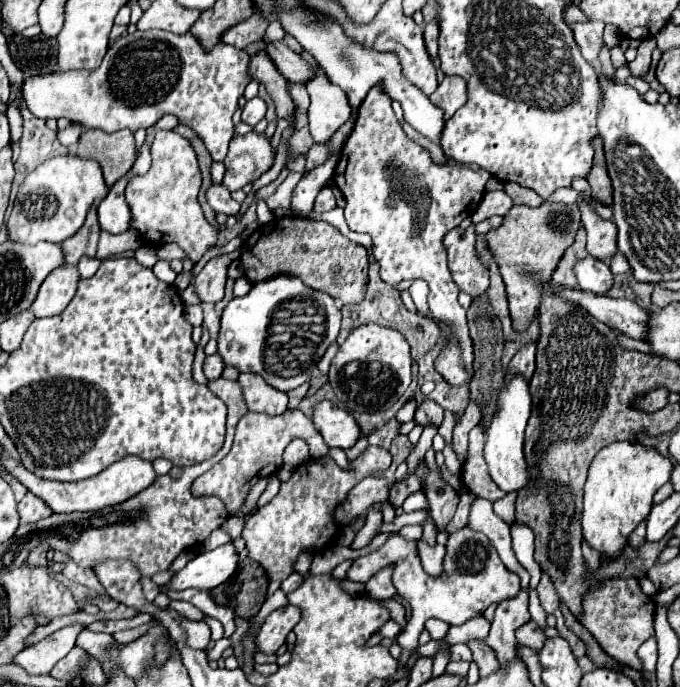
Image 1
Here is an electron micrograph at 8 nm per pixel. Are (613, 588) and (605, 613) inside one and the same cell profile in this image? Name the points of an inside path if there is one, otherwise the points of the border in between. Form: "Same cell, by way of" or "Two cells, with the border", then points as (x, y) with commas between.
Same cell, by way of (607, 599)

